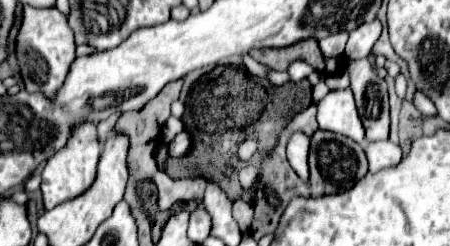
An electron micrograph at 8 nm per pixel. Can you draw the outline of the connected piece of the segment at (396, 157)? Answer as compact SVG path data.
M389 140L365 142L365 154L369 160L371 172L377 172L381 168L389 168L389 166L401 162L401 148Z

